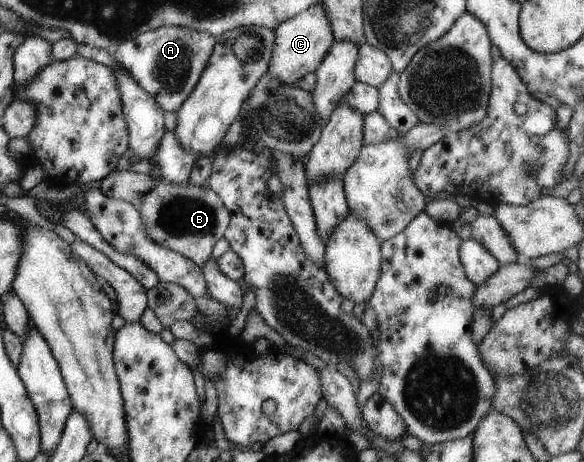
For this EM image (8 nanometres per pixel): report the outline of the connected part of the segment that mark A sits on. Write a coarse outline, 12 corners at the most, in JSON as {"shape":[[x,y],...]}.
{"shape":[[161,26],[113,58],[163,111],[196,86],[216,41]]}

